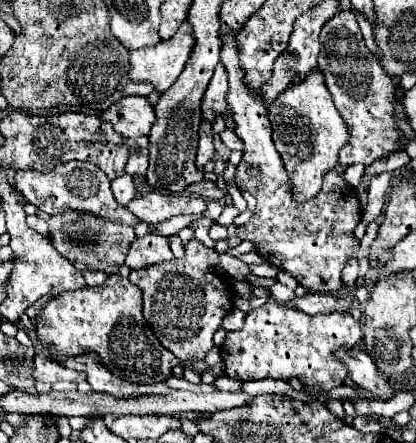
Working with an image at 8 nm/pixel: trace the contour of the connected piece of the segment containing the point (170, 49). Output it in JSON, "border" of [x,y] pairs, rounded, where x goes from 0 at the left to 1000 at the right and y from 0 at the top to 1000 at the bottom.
{"border":[[[442,50],[409,90],[313,117],[313,181],[351,185],[380,212],[389,212],[423,185],[457,117],[462,63],[452,63],[452,50]]]}

